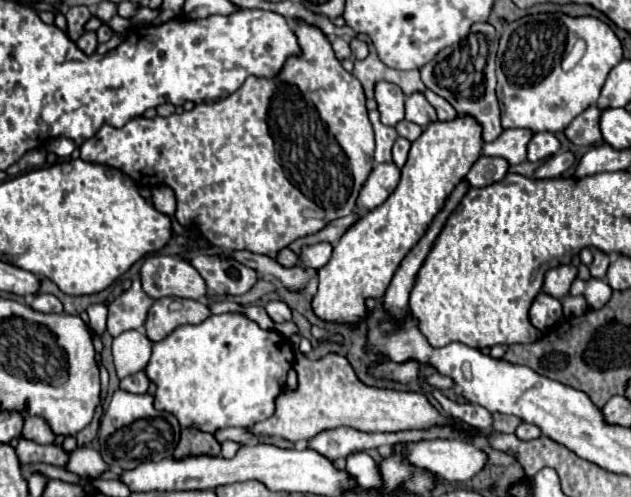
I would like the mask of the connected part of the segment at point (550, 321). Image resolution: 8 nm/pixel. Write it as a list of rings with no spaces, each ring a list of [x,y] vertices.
[[[541,292],[533,306],[531,306],[531,312],[529,312],[529,318],[531,318],[531,324],[541,330],[541,332],[549,332],[559,320],[563,320],[563,306],[557,298]]]

